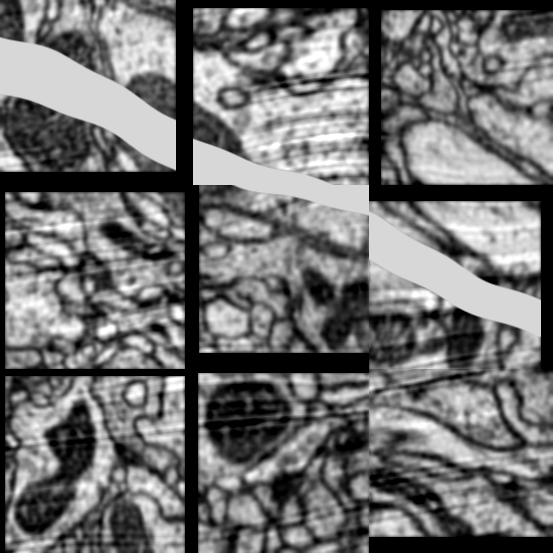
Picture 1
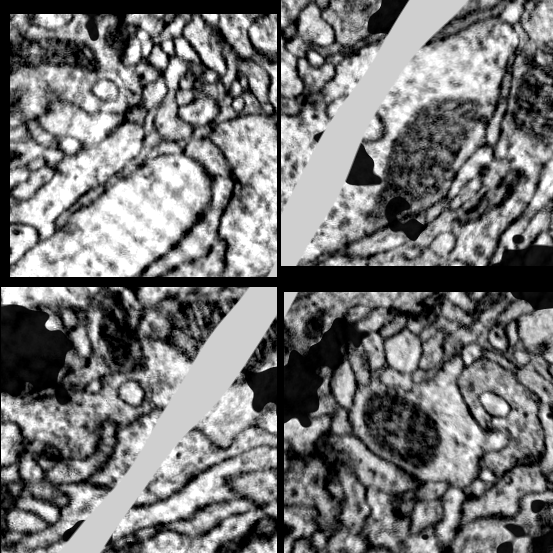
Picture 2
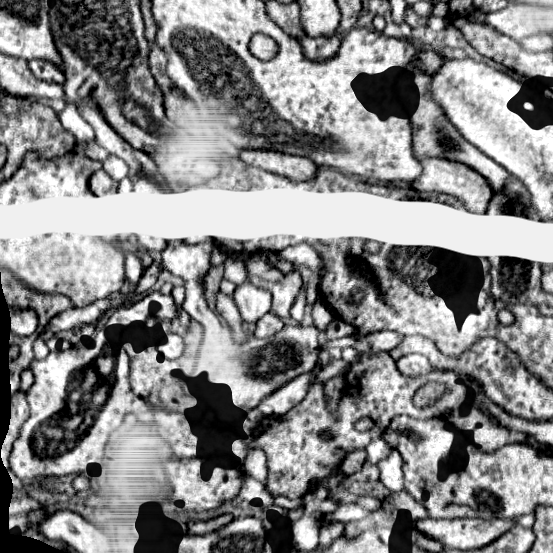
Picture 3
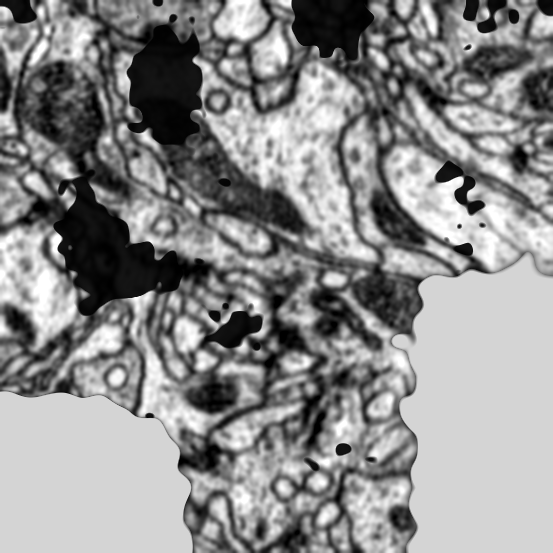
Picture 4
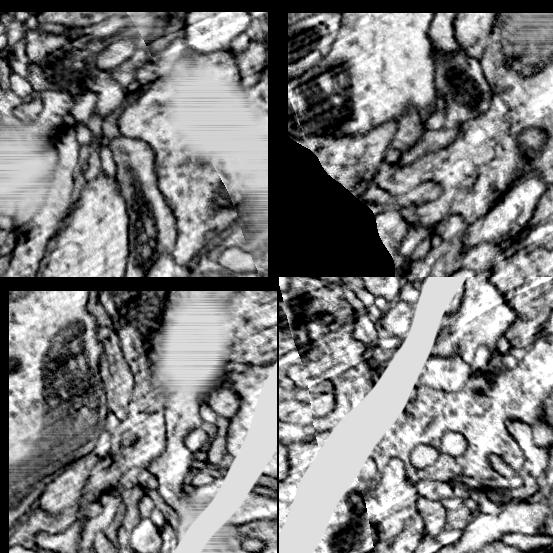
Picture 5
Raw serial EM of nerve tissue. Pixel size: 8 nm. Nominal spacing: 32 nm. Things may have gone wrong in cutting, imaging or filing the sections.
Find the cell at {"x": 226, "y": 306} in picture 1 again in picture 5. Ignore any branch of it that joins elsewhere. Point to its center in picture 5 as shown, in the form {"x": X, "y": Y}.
{"x": 145, "y": 540}

